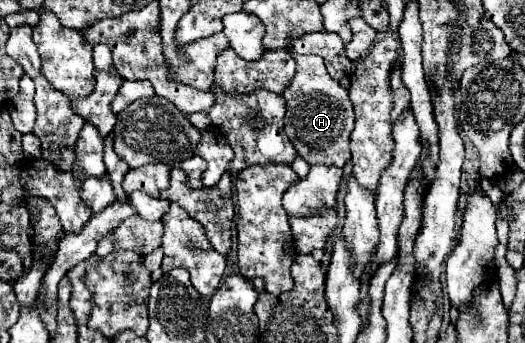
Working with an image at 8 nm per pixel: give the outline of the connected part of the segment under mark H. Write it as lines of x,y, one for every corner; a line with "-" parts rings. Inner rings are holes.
293,55
297,61
297,75
285,89
283,97
287,101
285,131
297,155
309,165
337,165
343,167
351,159
349,135
355,127
353,103
349,91
341,87
325,69
325,63
317,55

